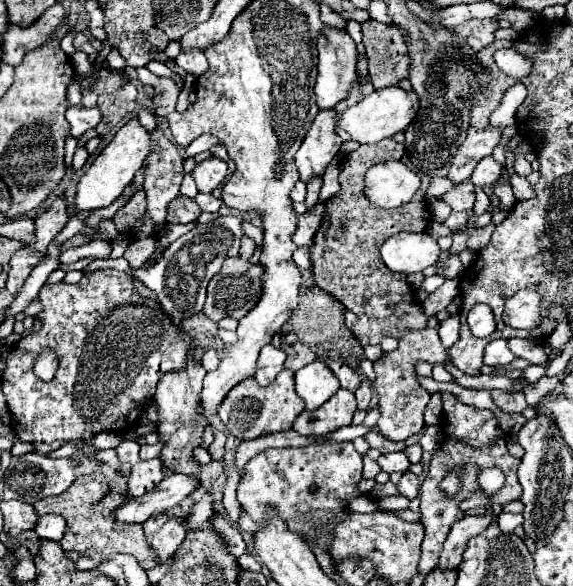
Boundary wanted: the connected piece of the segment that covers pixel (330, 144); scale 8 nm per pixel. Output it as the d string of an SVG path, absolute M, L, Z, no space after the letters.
M335 108L319 110L301 148L297 150L295 164L303 182L307 182L311 176L323 174L327 164L339 152L341 138L335 134L335 118Z

